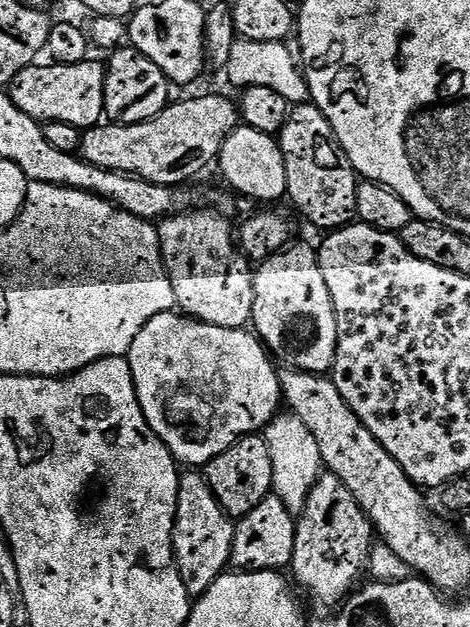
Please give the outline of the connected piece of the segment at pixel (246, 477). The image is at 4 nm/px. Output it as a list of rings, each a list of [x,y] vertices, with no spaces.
[[[264,435],[244,436],[223,454],[204,465],[203,475],[217,504],[230,518],[240,518],[251,514],[255,506],[259,506],[273,492],[273,463],[269,453],[269,443]]]

